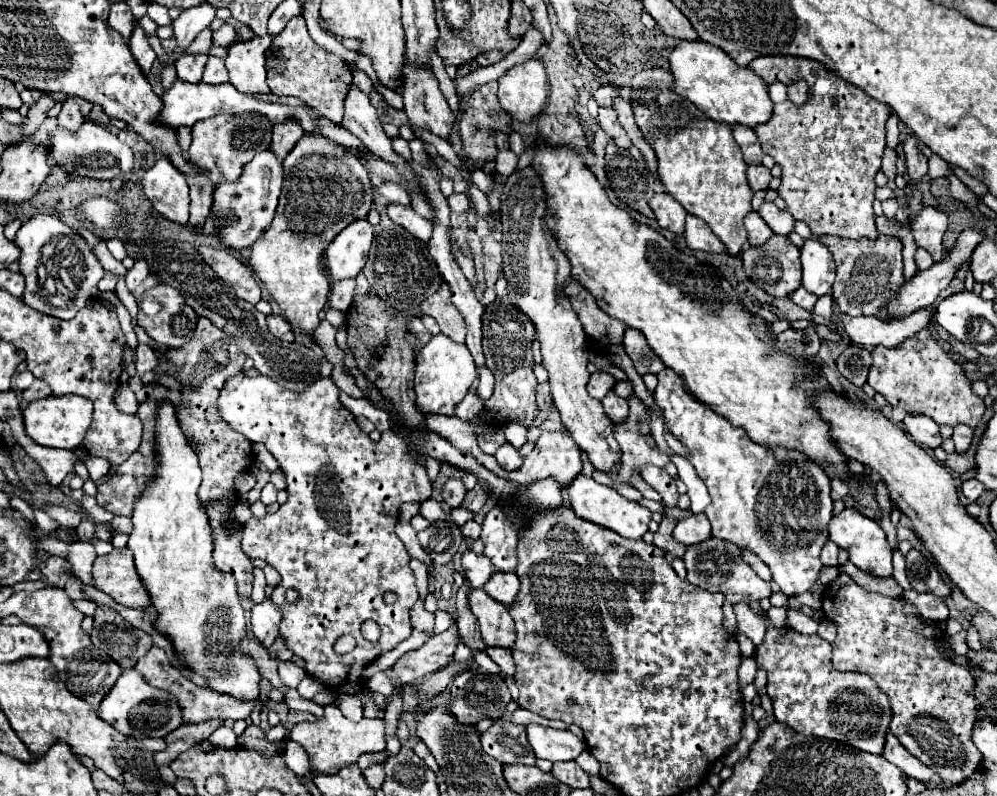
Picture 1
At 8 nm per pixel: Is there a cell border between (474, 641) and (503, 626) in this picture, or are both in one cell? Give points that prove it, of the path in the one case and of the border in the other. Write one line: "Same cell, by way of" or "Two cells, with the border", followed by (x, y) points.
Two cells, with the border (472, 588), (471, 591), (469, 591), (468, 606), (471, 608), (472, 614), (476, 615), (476, 622), (479, 622), (480, 634), (482, 635), (486, 647)

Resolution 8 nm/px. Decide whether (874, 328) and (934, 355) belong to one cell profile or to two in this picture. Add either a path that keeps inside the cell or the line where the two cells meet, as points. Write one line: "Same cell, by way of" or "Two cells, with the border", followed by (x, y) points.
Two cells, with the border (875, 347), (879, 345), (883, 347), (897, 347), (905, 339), (913, 337), (913, 335), (916, 335), (923, 329), (929, 328)

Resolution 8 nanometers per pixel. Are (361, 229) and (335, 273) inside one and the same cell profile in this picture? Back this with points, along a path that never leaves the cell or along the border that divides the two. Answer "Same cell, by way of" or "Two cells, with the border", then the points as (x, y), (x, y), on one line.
Same cell, by way of (348, 235)

